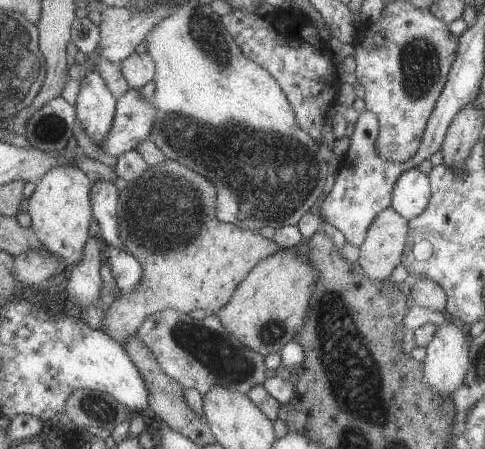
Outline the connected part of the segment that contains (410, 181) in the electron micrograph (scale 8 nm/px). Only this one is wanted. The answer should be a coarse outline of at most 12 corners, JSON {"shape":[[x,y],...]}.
{"shape":[[403,172],[391,192],[390,208],[409,221],[431,198],[427,175]]}

